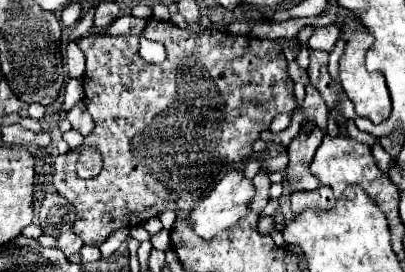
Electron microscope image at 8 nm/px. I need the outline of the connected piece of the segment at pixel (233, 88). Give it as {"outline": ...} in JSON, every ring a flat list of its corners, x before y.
{"outline":[[150,18,146,28,144,28,144,38,148,40,156,40,162,42,166,46,166,62,162,64,146,64,144,60,140,60,139,51,139,36,136,34,124,34,124,36,104,36,104,34,90,34,78,40,80,50,86,56,86,72,84,72,84,100,88,104,88,112,94,120,94,130,90,132,90,136,86,138,86,142,82,144,84,148,96,148,104,160,102,172,98,178,92,180,82,180,76,176,74,172,74,158,78,158,80,150,70,150,64,156,58,156,54,160,54,186,56,190,66,196,74,208,76,208,76,220,74,220,74,232,84,240,84,244,92,244,92,246,100,246,114,230,118,228,132,228,138,224,144,224,148,218,158,216,166,210,192,210,198,202,198,198,204,196,204,192,208,192,208,188,212,188,212,184,216,182,216,178,220,176,220,172,226,168,226,162,236,162,242,158,248,158,254,150,252,150,252,142,260,138,260,132,268,130,270,122,274,116,278,116,280,112,288,112,292,114,294,106,296,106,296,98,294,98,294,82,288,76,288,62,282,54,282,48,278,46,276,40,260,40,252,34,244,34,244,36,236,36,236,42,224,42,228,34,226,32,218,32,212,28,206,30,192,30,190,28,180,28,172,22,164,22,164,20,156,20]]}

